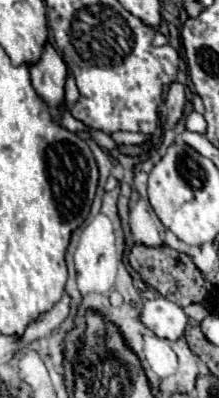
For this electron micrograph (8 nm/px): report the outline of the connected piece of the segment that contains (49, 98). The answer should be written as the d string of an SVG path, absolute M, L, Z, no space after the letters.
M51 44L45 48L41 62L31 66L29 72L31 72L31 84L33 84L35 92L49 106L55 122L59 122L63 128L67 128L71 132L87 132L103 150L113 150L117 146L109 134L95 132L95 128L87 128L87 124L83 124L81 120L75 120L75 116L71 116L69 106L65 106L67 104L65 102L67 66Z

